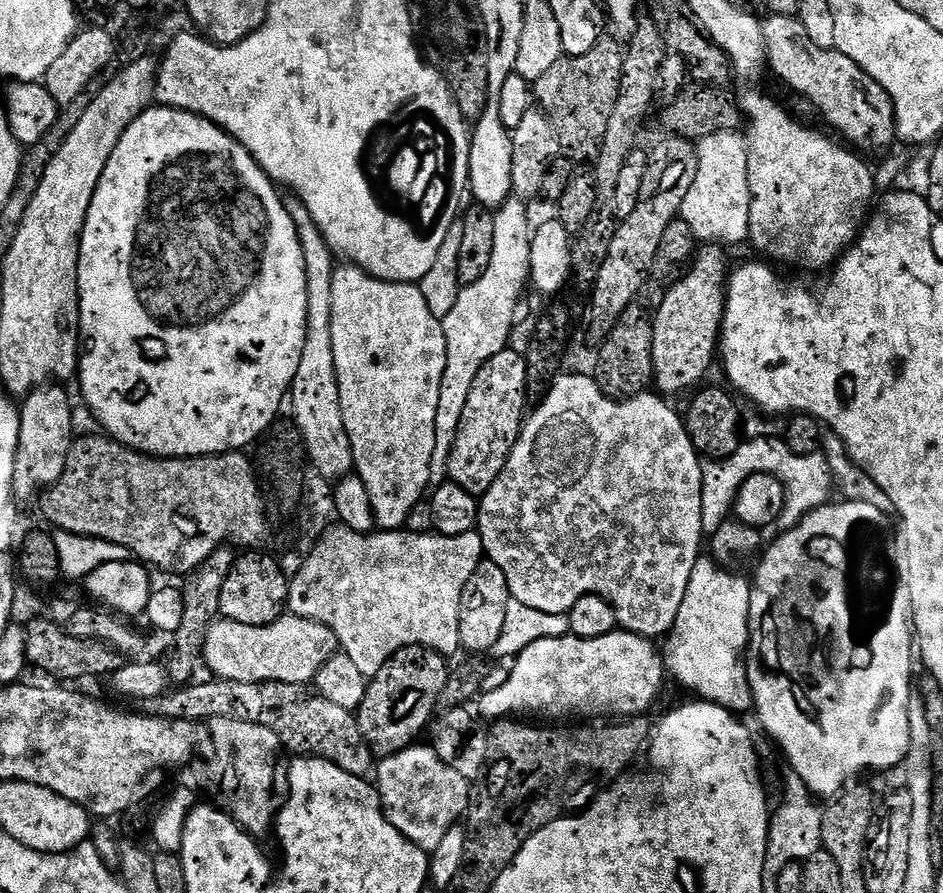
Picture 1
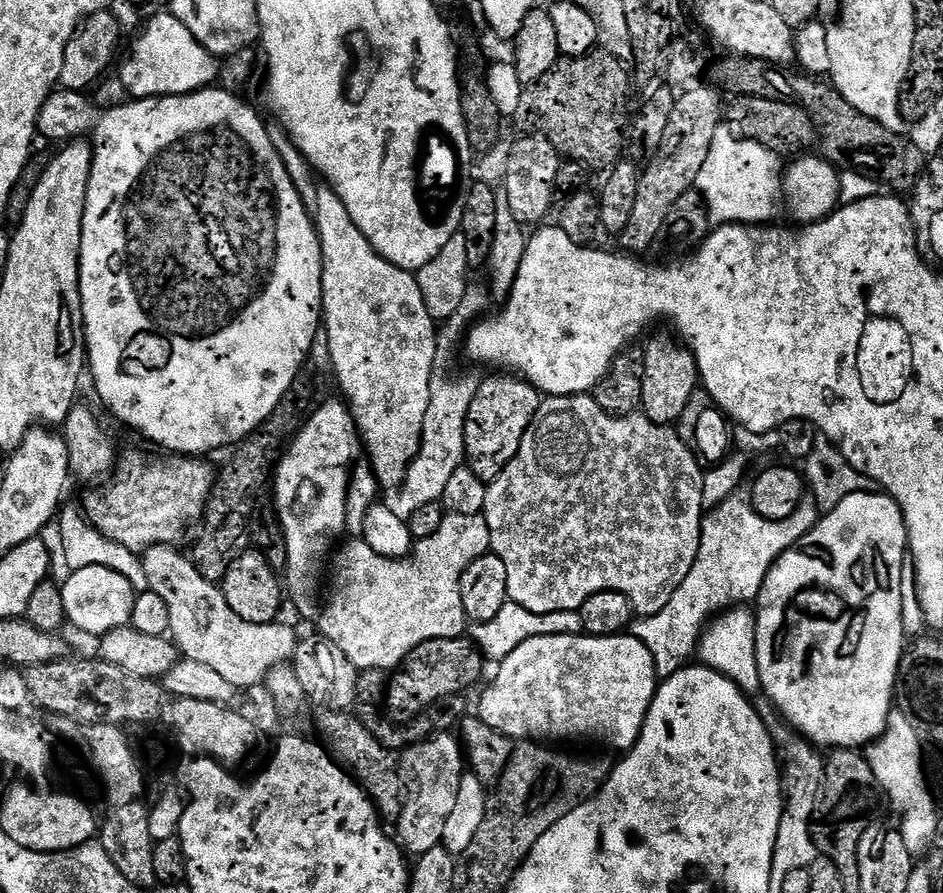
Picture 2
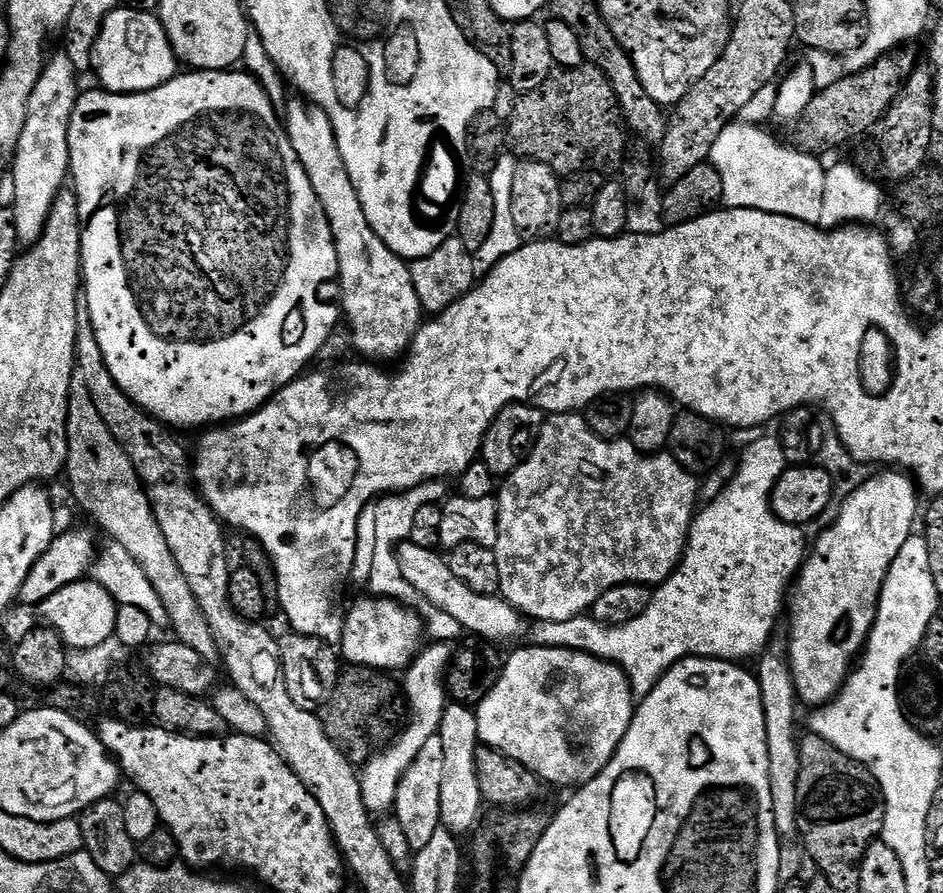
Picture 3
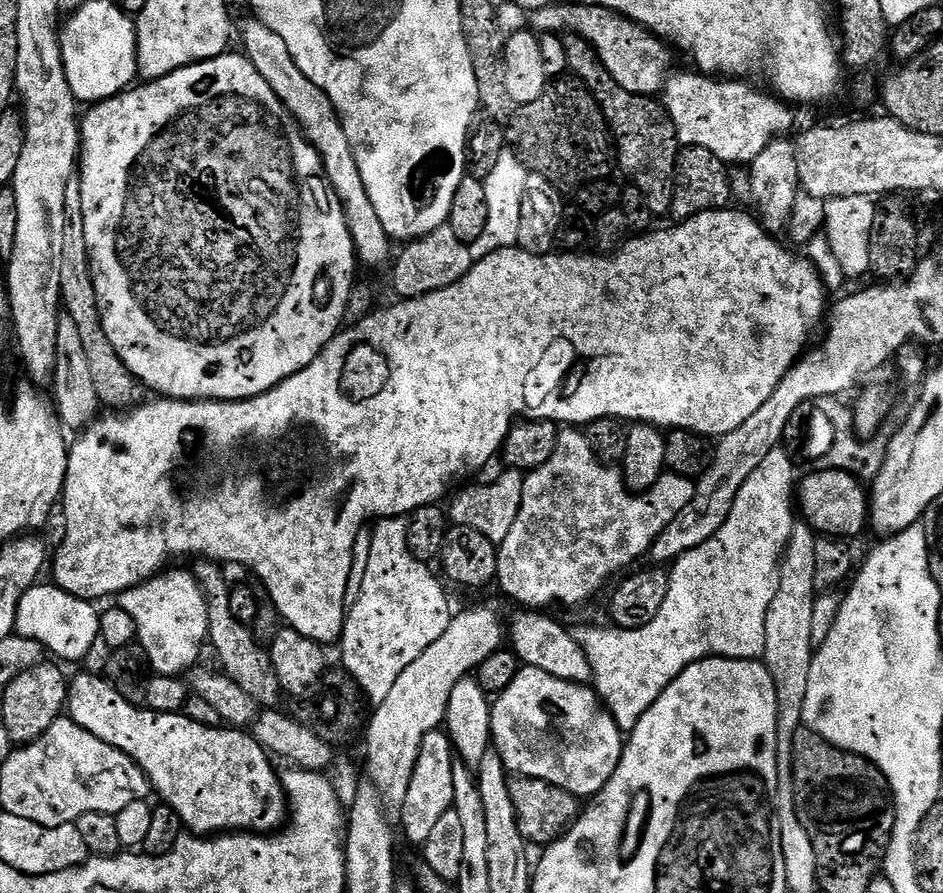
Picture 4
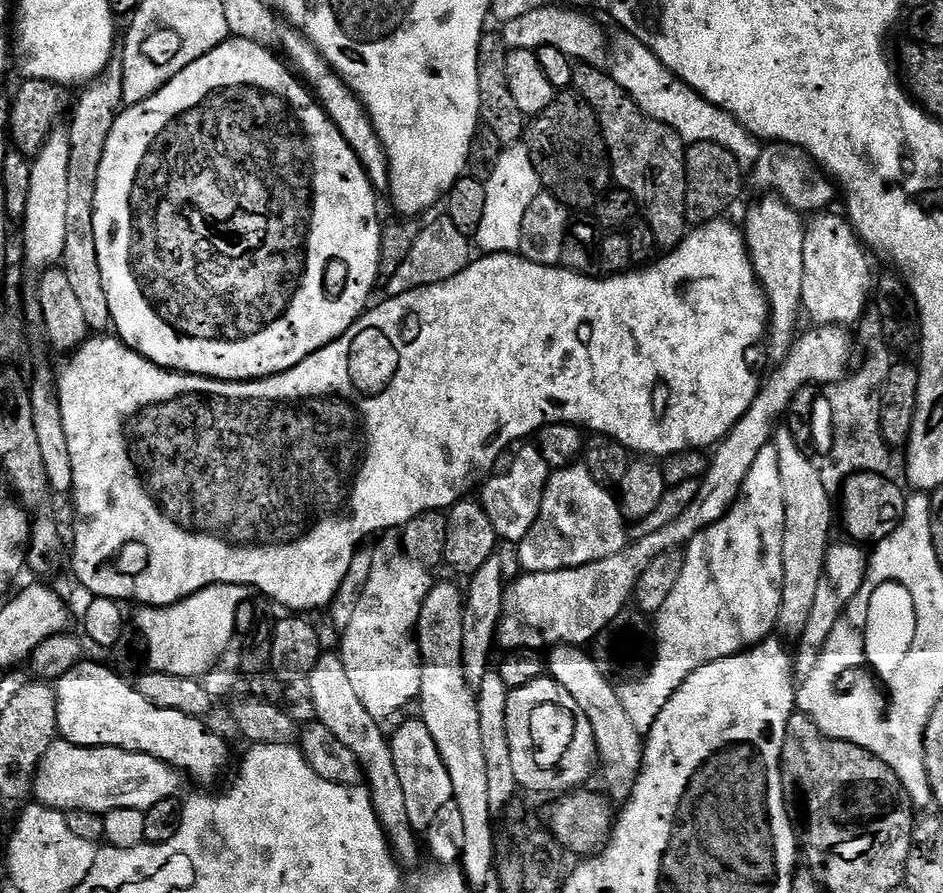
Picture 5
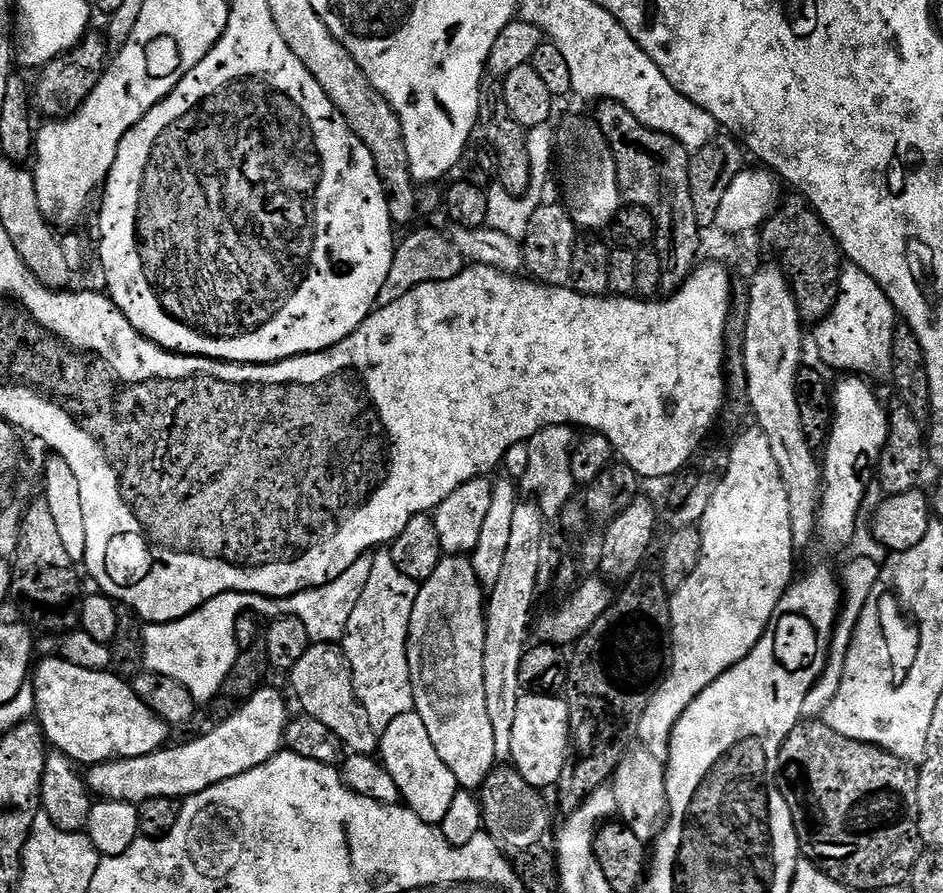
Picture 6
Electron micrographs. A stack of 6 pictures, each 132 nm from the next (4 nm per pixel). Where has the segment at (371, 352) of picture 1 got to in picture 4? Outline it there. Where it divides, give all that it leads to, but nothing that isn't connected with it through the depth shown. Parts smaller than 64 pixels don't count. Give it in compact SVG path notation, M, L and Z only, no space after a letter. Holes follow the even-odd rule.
M249 18L244 25L239 25L238 40L244 43L243 55L256 67L258 74L270 82L270 90L278 94L282 106L296 119L296 124L305 138L315 146L320 161L324 164L324 174L336 197L344 204L346 226L352 235L356 254L361 265L369 264L376 268L379 264L387 265L393 255L393 241L382 230L382 221L370 202L370 194L366 194L366 186L362 182L362 173L358 170L358 162L354 162L354 154L350 150L350 142L346 138L346 130L340 121L340 115L334 110L330 98L302 70L298 70L298 62L290 58L290 50L286 50L286 42L270 30L262 21ZM392 252L392 253L391 253ZM388 255L389 260L388 260ZM388 260L388 261L387 261Z

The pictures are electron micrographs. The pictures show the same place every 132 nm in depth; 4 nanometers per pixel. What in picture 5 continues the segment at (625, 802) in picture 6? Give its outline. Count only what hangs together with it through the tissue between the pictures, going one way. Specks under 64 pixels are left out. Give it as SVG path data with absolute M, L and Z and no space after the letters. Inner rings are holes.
M580 646L553 647L546 656L546 672L551 679L558 681L570 698L574 698L578 710L590 722L596 743L598 776L604 779L603 791L609 800L623 802L630 798L638 782L644 761L645 737L634 730L634 722L620 701L617 685L612 685L615 683L601 671L595 659L584 652L587 651Z

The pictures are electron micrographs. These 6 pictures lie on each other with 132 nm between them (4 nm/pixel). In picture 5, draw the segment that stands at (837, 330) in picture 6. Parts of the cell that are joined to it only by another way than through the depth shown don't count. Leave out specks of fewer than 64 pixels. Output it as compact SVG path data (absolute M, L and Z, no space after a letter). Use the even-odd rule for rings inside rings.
M828 210L817 215L813 224L805 227L805 262L802 274L802 309L803 315L808 316L816 326L849 326L856 324L864 316L864 311L870 308L874 296L874 275L868 265L869 253L860 242L859 236L853 231L843 215L835 216L834 211Z

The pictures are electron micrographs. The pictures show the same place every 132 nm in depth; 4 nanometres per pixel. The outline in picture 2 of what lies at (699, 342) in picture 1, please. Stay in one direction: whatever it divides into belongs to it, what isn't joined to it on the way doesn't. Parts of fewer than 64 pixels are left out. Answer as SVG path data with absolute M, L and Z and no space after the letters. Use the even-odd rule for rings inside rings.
M656 336L649 342L648 348L643 349L644 377L640 407L643 415L650 418L650 422L672 426L682 418L682 410L686 410L690 394L698 391L701 378L696 365L696 355L683 343L669 336Z

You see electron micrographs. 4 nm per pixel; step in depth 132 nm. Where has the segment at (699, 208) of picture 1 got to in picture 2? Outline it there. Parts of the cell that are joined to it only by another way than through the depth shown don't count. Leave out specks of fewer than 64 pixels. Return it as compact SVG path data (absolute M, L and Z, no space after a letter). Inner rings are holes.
M727 131L714 134L714 142L710 142L710 154L706 154L702 170L698 170L695 191L704 197L708 219L713 225L767 225L775 221L772 219L776 216L776 203L779 205L782 200L781 157L775 156L769 148L758 142Z

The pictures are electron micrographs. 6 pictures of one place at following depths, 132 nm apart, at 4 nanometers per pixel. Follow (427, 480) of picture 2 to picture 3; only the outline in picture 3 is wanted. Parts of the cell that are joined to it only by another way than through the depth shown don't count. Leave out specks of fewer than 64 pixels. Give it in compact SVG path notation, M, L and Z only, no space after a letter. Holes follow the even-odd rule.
M429 482L420 484L416 488L411 488L405 492L397 492L379 497L375 501L378 510L377 519L377 537L378 543L374 549L374 566L370 569L370 578L367 587L373 588L375 595L380 598L391 598L401 602L409 602L408 600L416 600L418 593L414 590L414 586L410 586L410 582L406 582L406 578L402 574L402 566L400 558L397 555L401 544L409 539L411 530L414 527L414 516L422 506L427 504L435 504L443 501L445 485L440 482Z

